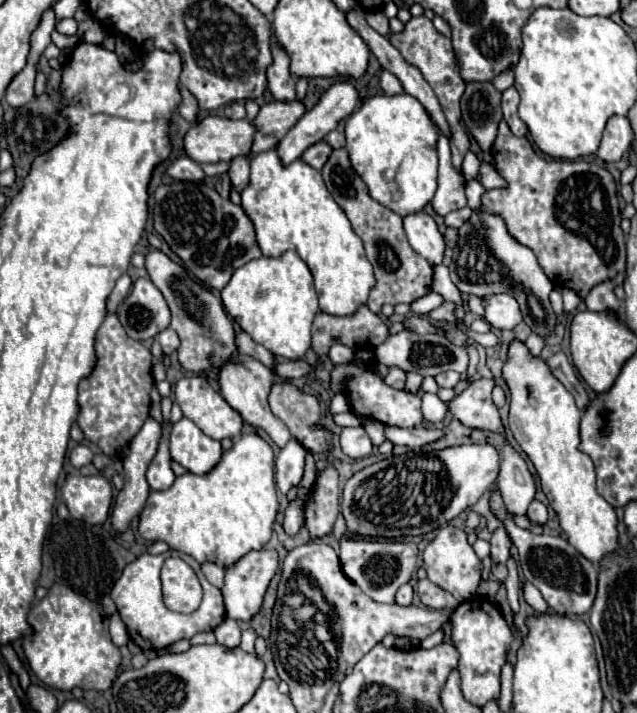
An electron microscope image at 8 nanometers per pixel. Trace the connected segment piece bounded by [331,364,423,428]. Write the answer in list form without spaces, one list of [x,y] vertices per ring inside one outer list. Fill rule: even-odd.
[[[341,364],[335,366],[331,372],[331,388],[335,392],[347,392],[349,390],[349,402],[351,402],[351,410],[359,416],[389,424],[389,426],[399,426],[399,428],[413,428],[417,424],[423,422],[423,414],[421,414],[421,398],[407,392],[407,390],[395,390],[391,386],[387,386],[373,370],[369,368],[361,368],[355,364]],[[351,374],[353,380],[343,384],[343,378]]]

